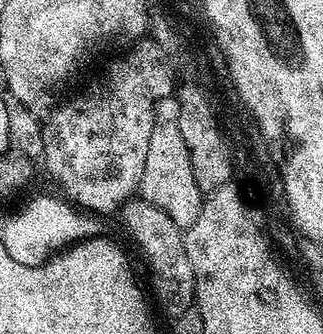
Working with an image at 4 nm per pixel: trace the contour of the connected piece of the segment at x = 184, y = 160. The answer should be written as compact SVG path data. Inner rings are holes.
M172 94L157 102L153 114L153 135L149 138L149 154L145 154L145 170L141 174L139 192L142 199L169 214L177 227L186 230L197 222L205 194L197 186L197 178L193 178L193 162L189 158L189 146L185 146L185 137L181 134L180 118L178 95Z

